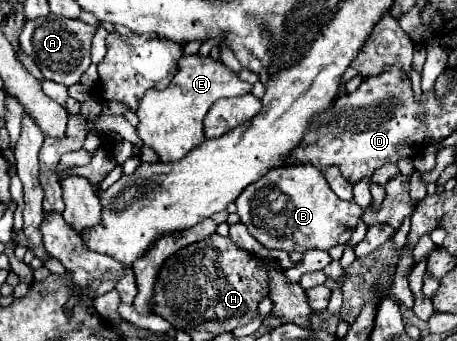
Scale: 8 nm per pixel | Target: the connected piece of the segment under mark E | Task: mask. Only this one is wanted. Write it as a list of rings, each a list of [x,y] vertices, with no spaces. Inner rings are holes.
[[[184,54],[180,58],[180,68],[164,90],[148,90],[138,102],[138,136],[144,140],[144,146],[150,146],[162,162],[176,162],[184,158],[192,148],[204,142],[204,116],[210,106],[228,96],[244,96],[252,92],[252,84],[242,82],[236,72],[224,66],[220,60],[200,54]]]

